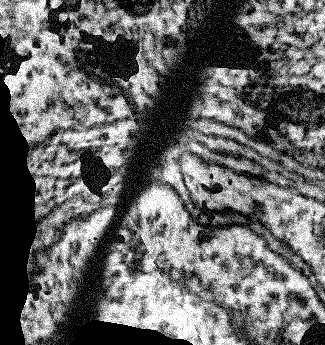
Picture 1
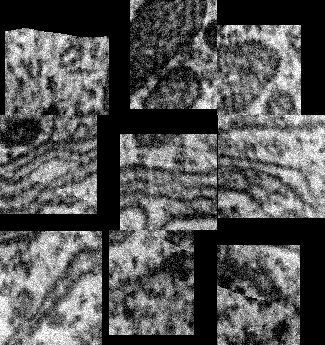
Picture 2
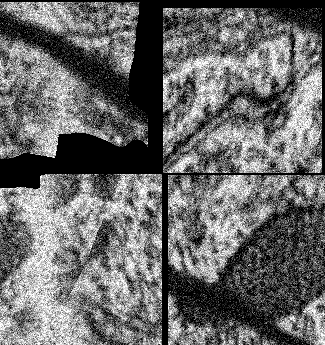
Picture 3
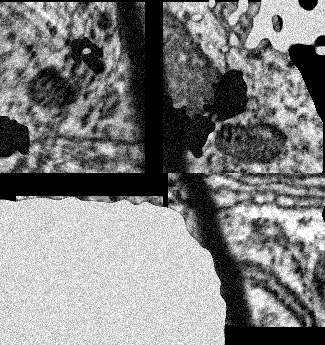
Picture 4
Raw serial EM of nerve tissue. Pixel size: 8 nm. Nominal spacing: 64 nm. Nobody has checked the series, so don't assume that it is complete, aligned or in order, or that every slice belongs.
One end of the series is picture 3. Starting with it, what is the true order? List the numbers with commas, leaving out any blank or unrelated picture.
3, 4, 1, 2

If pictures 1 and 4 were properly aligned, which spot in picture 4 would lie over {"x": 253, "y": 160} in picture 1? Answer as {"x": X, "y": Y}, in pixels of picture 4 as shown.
{"x": 224, "y": 180}

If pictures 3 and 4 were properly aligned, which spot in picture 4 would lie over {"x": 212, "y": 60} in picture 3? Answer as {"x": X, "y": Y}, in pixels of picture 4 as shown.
{"x": 238, "y": 217}

